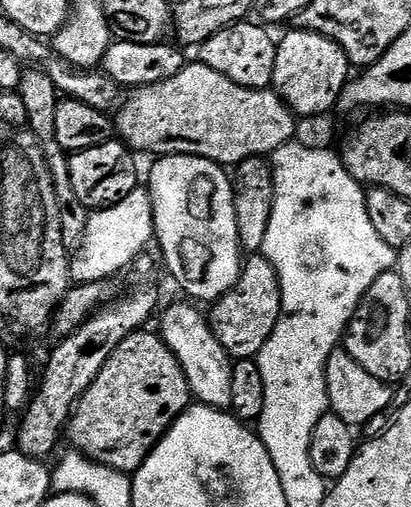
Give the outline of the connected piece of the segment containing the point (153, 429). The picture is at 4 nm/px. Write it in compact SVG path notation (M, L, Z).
M141 328L118 344L94 384L77 402L66 427L67 441L69 438L79 453L129 476L152 455L164 433L193 401L182 364L159 333L148 332Z

